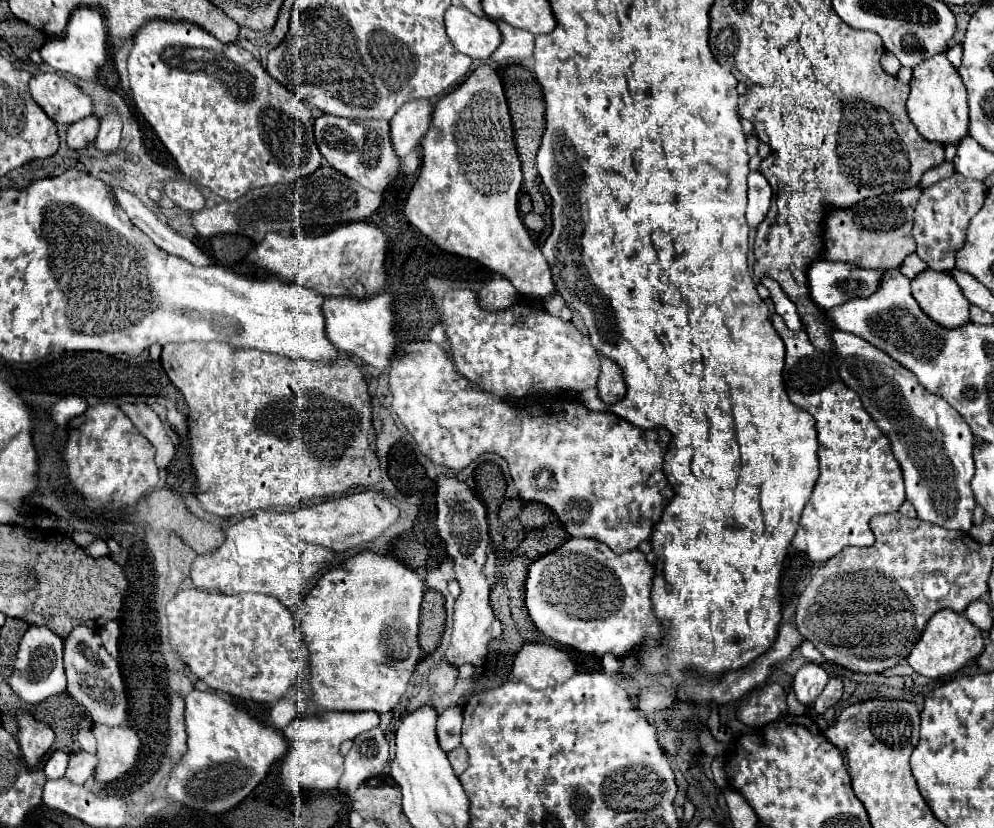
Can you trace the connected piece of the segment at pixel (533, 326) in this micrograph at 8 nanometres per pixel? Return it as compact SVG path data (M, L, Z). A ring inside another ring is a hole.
M449 290L443 296L441 306L441 324L451 342L451 354L457 370L471 386L485 394L493 394L497 398L513 398L521 400L527 396L541 394L557 394L557 392L575 392L597 388L597 380L601 374L601 358L595 346L589 340L589 334L579 332L573 322L561 320L537 306L537 298L519 296L517 302L505 310L489 312L479 306L477 292L473 290Z

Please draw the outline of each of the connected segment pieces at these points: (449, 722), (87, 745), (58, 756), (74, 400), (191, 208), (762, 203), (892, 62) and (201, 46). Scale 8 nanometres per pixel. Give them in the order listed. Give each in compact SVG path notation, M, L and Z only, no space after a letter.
M461 706L447 708L439 714L437 738L445 752L449 752L461 744L461 724L463 724L463 708Z
M77 730L75 732L75 740L79 742L79 746L81 746L81 750L85 750L85 752L95 752L95 736L93 736L93 732L91 730Z
M57 750L47 758L43 772L47 778L61 778L65 774L65 768L67 768L67 754Z
M67 396L67 398L61 398L53 410L51 410L51 418L55 424L63 426L67 424L71 418L75 416L81 416L83 412L87 410L87 400L83 396Z
M185 180L165 182L165 194L175 202L175 206L187 212L197 212L205 206L203 194L191 182L185 182Z
M751 172L749 174L749 206L747 206L749 228L757 230L757 226L765 220L771 198L773 198L773 192L765 176L761 172Z
M885 52L885 54L881 56L881 66L883 66L883 70L885 70L887 74L895 76L895 74L897 74L897 70L901 68L901 62L899 62L891 52Z
M167 18L151 20L151 24L141 26L133 36L127 66L135 104L175 158L179 170L223 200L233 202L259 186L293 182L313 174L321 166L309 108L271 78L249 50L219 42L199 24Z

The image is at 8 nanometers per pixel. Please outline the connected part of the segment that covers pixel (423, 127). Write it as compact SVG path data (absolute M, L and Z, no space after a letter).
M411 100L403 104L391 118L391 144L397 152L397 158L403 158L417 148L419 140L429 128L431 108L431 100Z

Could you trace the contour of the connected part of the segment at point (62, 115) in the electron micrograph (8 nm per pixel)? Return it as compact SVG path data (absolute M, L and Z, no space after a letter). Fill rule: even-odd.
M37 74L29 80L33 100L55 124L73 124L93 114L91 98L61 74Z

